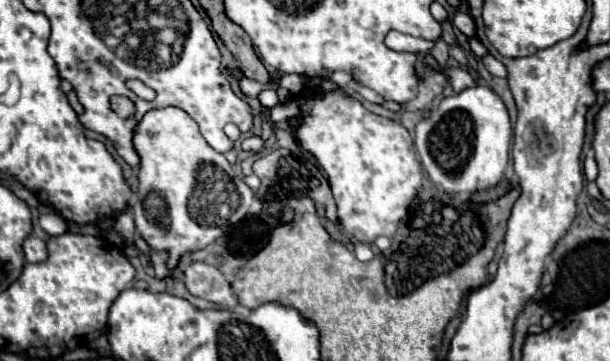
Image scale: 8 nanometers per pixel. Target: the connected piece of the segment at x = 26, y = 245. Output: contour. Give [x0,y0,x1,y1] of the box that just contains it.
[22,235,46,263]

